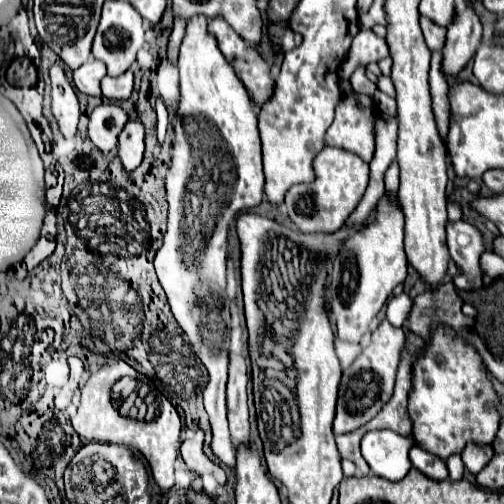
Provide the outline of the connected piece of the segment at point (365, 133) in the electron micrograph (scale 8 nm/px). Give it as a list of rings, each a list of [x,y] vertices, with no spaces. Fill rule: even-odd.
[[[356,95],[342,97],[336,107],[336,119],[326,133],[326,145],[334,145],[346,151],[352,151],[364,161],[370,161],[374,155],[374,122],[377,109],[373,99]],[[356,99],[364,109],[356,107]]]

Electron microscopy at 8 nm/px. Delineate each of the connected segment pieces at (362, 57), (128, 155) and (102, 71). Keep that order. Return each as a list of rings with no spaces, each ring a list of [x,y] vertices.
[[[360,31],[352,41],[344,65],[340,65],[340,77],[348,81],[358,67],[368,67],[370,63],[378,63],[388,55],[386,41],[376,37],[372,31]]]
[[[128,121],[118,137],[118,157],[126,171],[134,171],[142,163],[144,127],[140,121]]]
[[[90,59],[74,71],[74,85],[78,87],[78,91],[82,91],[86,95],[100,97],[102,95],[100,93],[100,81],[104,75],[106,75],[106,65],[102,61]]]

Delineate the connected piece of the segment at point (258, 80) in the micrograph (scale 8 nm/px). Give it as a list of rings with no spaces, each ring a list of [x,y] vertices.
[[[222,17],[210,19],[208,29],[216,37],[218,49],[234,67],[252,101],[262,107],[274,93],[272,63],[268,63],[254,47],[250,47]]]

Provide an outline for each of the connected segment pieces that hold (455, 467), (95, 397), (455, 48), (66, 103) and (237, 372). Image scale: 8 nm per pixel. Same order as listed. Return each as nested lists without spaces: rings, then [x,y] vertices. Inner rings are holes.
[[[452,455],[448,461],[446,461],[446,465],[448,465],[448,479],[450,481],[458,481],[458,479],[462,479],[464,477],[464,463],[462,463],[462,459],[460,459],[460,455]]]
[[[124,361],[116,365],[104,365],[96,373],[90,375],[86,385],[82,387],[82,403],[78,407],[76,417],[72,419],[72,425],[76,433],[82,439],[88,441],[106,441],[106,443],[118,443],[126,447],[138,449],[146,459],[152,469],[152,477],[160,489],[170,489],[174,485],[174,463],[180,455],[180,415],[172,407],[168,399],[160,401],[160,415],[154,421],[136,421],[130,417],[122,417],[114,407],[112,407],[112,385],[132,373],[132,367],[126,365]]]
[[[466,3],[464,9],[458,9],[456,19],[446,33],[446,43],[442,49],[442,69],[446,79],[456,77],[470,63],[470,59],[474,59],[480,41],[482,25],[472,7]]]
[[[60,65],[50,67],[50,81],[52,81],[52,113],[60,125],[62,135],[66,139],[72,139],[76,135],[76,125],[80,117],[78,97]]]
[[[234,359],[230,363],[230,377],[228,377],[228,423],[234,447],[250,441],[248,405],[246,405],[248,379],[250,377],[246,359]]]

